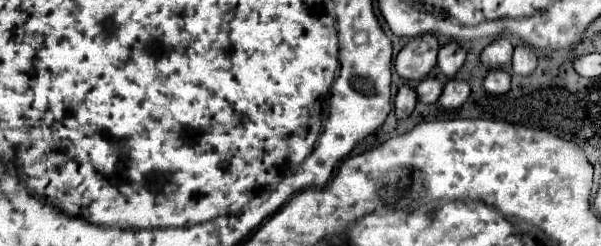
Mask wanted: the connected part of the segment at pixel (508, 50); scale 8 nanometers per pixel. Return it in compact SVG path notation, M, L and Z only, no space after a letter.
M498 37L490 45L484 47L480 61L490 69L492 67L506 67L512 59L512 51L514 51L512 41L508 37Z

